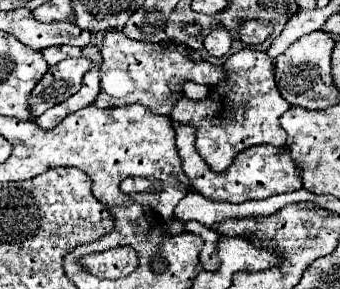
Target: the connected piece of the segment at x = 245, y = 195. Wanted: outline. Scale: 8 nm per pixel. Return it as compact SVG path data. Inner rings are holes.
M174 122L174 130L176 130L176 150L178 150L178 156L182 158L182 170L190 178L192 188L200 192L204 198L240 204L244 200L260 200L260 198L274 196L278 192L294 192L302 188L302 180L298 180L298 168L294 168L287 146L282 148L254 146L254 148L242 150L224 172L214 172L208 164L204 164L202 156L194 146L194 126Z

